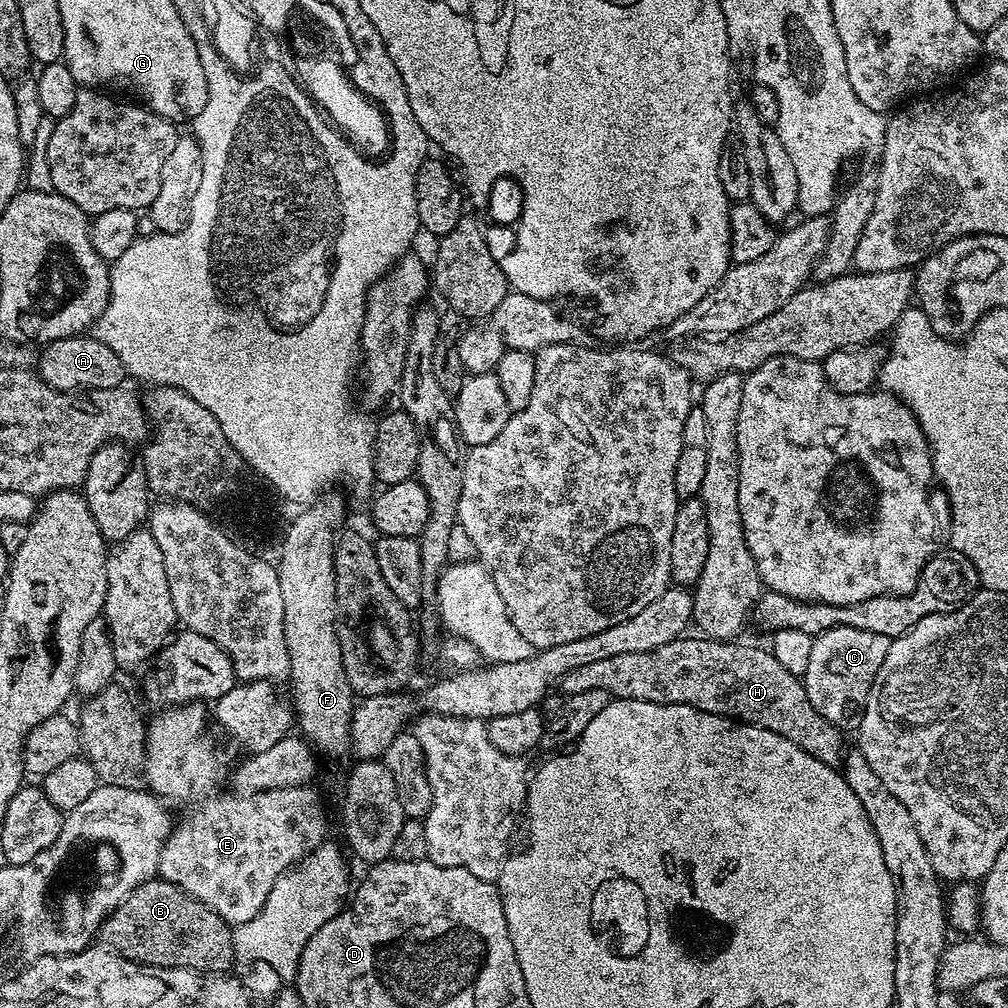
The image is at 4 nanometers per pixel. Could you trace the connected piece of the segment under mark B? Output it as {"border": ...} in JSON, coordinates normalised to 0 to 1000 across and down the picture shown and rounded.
{"border":[[[158,871],[134,881],[103,912],[97,929],[118,948],[135,956],[152,956],[155,960],[188,960],[191,964],[222,966],[234,952],[228,918],[212,907],[208,899]]]}

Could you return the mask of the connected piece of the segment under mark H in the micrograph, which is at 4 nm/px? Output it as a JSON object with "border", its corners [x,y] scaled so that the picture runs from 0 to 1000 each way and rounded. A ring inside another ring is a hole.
{"border":[[[676,633],[666,635],[653,645],[645,645],[641,649],[609,649],[609,653],[601,653],[597,657],[585,657],[582,661],[573,661],[557,673],[554,683],[561,691],[578,688],[581,685],[601,685],[604,691],[612,694],[640,694],[650,698],[684,698],[697,706],[707,706],[713,710],[723,710],[733,714],[735,718],[747,718],[753,722],[764,724],[800,744],[812,756],[829,760],[839,749],[834,723],[827,721],[807,698],[798,684],[798,676],[793,671],[784,669],[772,658],[772,653],[761,643],[749,643],[746,639],[723,637],[721,635],[683,635]]]}

